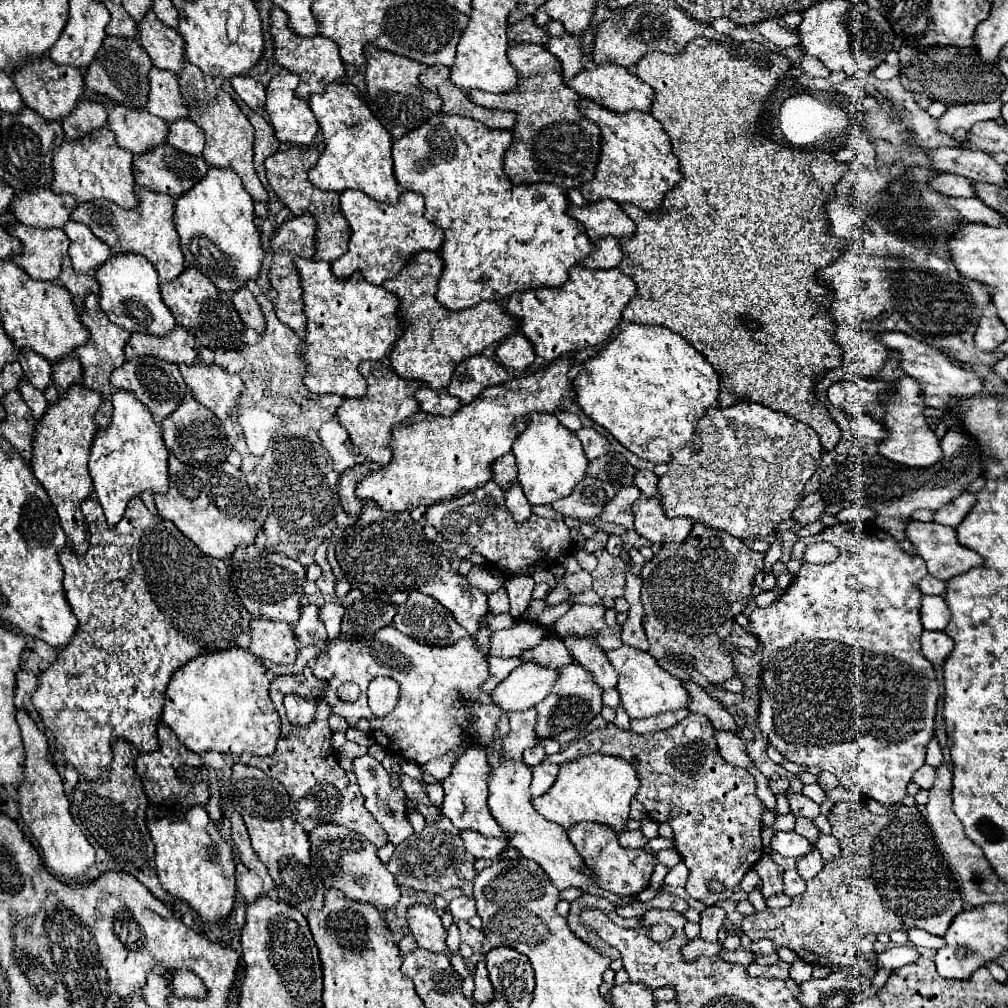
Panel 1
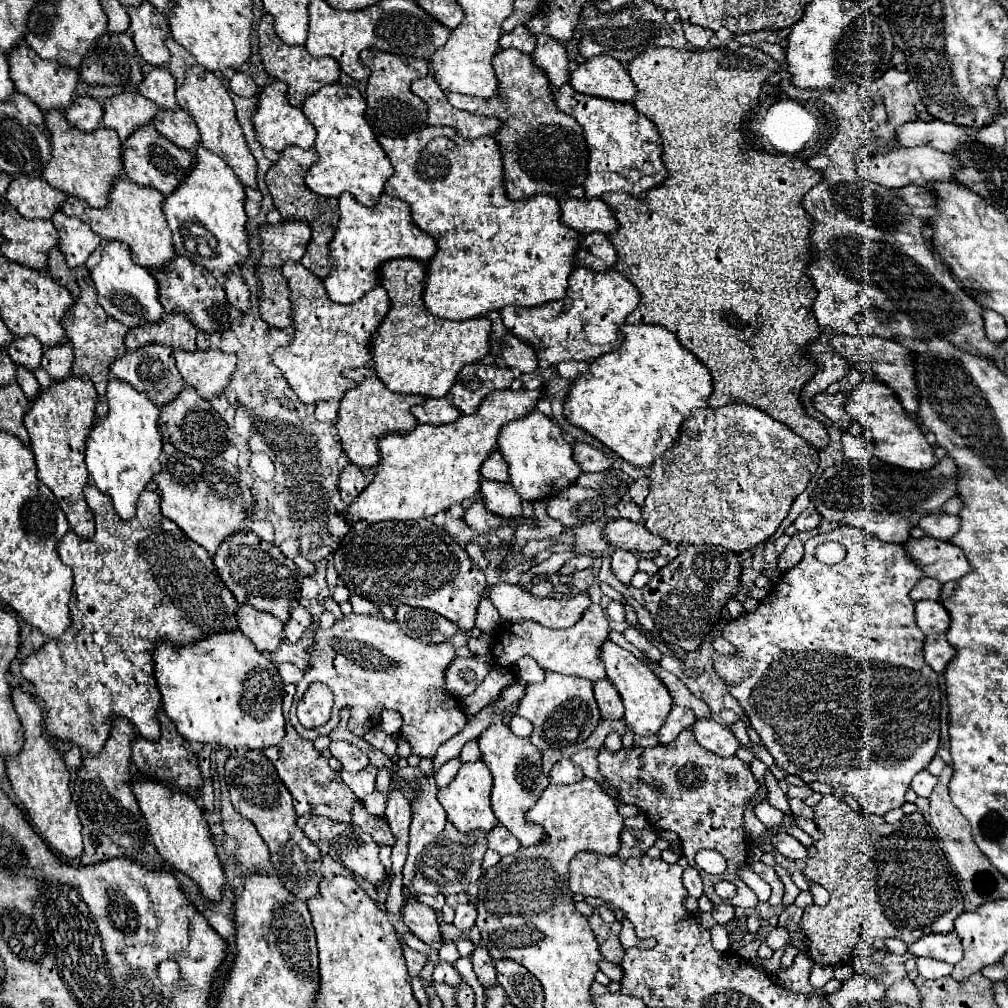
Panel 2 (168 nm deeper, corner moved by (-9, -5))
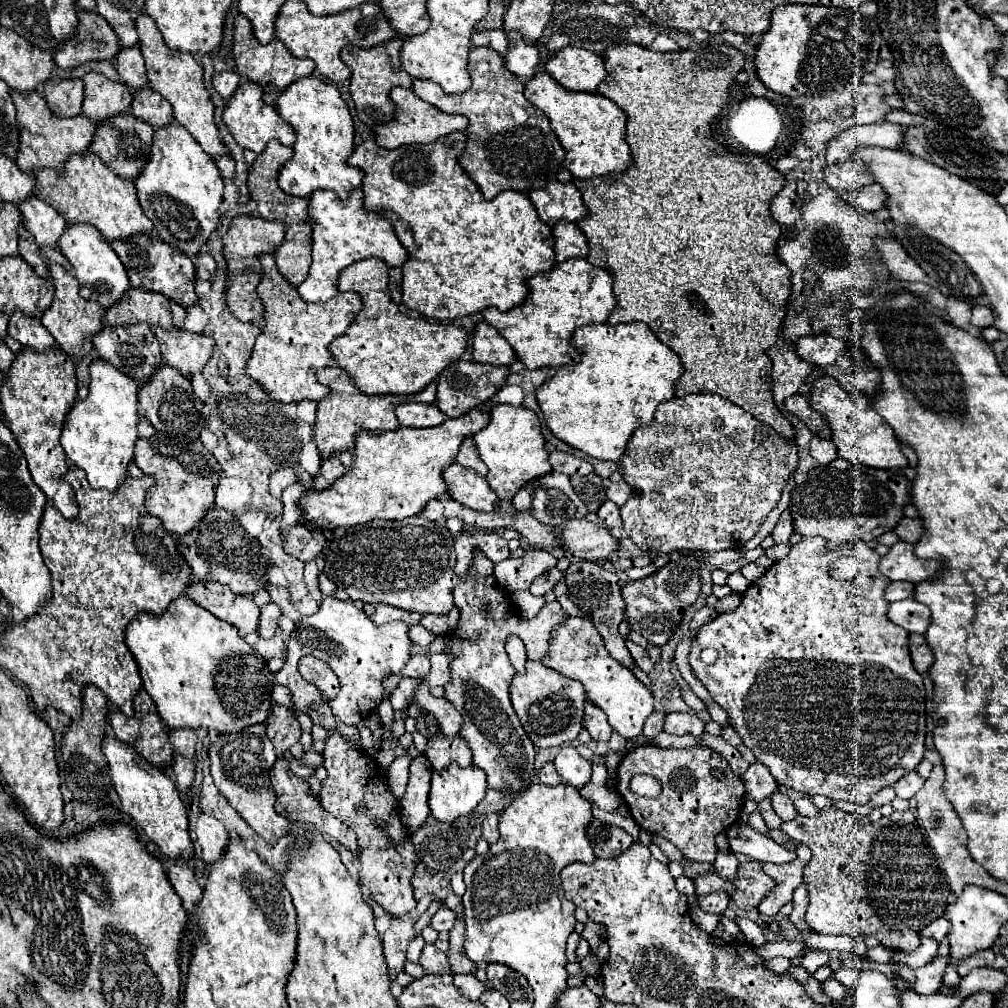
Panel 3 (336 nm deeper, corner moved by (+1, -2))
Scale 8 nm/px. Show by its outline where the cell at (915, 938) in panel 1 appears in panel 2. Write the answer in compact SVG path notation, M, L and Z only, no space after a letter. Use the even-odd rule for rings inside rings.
M954 932L938 934L938 936L930 934L910 944L908 952L916 958L932 958L932 960L956 964L962 958L962 942Z

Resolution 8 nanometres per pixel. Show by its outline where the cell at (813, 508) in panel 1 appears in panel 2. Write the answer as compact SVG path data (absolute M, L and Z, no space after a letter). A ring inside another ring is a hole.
M806 508L796 520L794 520L794 526L798 532L806 532L806 530L814 530L816 526L820 524L820 516L816 516L816 512L810 508Z

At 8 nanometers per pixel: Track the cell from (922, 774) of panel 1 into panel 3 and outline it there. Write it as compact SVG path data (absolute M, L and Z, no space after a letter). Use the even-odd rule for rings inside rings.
M912 771L912 773L906 773L900 781L896 781L894 791L896 791L898 797L910 799L910 797L914 797L920 791L922 785L924 785L924 779L916 771Z

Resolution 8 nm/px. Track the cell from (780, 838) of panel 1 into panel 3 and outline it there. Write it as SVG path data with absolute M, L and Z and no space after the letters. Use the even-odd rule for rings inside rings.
M738 825L742 829L740 837L730 839L730 849L734 853L746 853L752 859L760 861L760 863L790 863L796 859L796 851L786 849L784 845L776 843L774 839L770 839L768 835L760 835L754 829L750 829L748 825Z

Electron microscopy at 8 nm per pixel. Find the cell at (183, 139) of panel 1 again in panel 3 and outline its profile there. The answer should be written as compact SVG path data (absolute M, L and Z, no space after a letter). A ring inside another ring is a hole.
M140 89L140 93L138 91L134 93L132 113L138 119L150 123L154 129L166 127L166 125L170 125L174 121L172 105L152 89Z

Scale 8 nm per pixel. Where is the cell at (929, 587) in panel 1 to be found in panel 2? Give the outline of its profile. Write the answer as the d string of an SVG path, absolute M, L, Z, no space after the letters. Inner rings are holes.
M922 578L910 592L910 598L920 602L920 600L938 600L940 598L940 582L930 580L930 578Z

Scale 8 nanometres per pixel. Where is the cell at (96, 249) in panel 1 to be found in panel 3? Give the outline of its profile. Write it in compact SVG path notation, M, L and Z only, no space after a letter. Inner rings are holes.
M30 197L28 201L20 203L18 209L24 215L26 229L34 235L40 247L58 247L58 237L64 233L64 227L68 227L60 213L54 213L50 205L36 197Z

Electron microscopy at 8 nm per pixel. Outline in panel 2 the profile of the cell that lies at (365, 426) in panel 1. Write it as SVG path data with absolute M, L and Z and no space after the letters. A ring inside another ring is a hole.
M370 366L356 368L356 370L344 370L346 378L356 382L356 388L348 390L344 398L340 400L340 410L336 416L336 430L340 436L340 444L344 454L350 458L352 464L362 468L376 468L378 464L378 448L376 442L384 434L392 432L410 432L416 426L416 418L410 412L410 406L422 404L424 396L410 396L410 394L398 394L390 392L376 376L376 372Z

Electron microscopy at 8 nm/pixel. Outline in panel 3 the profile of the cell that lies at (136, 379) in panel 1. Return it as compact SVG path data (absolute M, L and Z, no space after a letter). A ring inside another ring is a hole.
M124 325L124 327L104 327L96 337L94 337L94 349L98 359L112 363L116 369L132 377L138 385L144 385L150 381L152 373L162 365L160 357L160 345L156 341L156 335L148 325Z

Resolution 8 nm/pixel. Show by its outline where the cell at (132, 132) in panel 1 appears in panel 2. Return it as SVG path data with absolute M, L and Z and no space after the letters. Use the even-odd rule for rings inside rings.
M122 92L112 98L106 98L102 124L106 128L114 128L124 142L136 128L146 126L156 116L158 108L154 102L146 100L138 92Z

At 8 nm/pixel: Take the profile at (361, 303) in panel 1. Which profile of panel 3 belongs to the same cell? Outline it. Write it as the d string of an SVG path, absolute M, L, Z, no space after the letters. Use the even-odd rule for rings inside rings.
M270 253L260 257L262 261L262 281L258 293L264 303L266 325L262 335L256 339L252 357L248 361L248 377L258 381L276 401L320 401L328 395L328 387L316 381L316 371L328 365L336 365L332 351L328 349L330 341L344 335L352 325L352 319L364 307L358 293L338 293L326 303L306 303L296 287L284 279L278 271L276 261Z

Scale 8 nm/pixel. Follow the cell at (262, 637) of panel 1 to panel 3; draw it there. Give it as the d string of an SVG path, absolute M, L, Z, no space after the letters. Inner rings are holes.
M198 581L190 583L188 593L192 601L208 609L218 619L224 619L238 627L240 637L248 637L250 633L256 633L258 619L260 619L260 607L254 603L250 595L234 595L228 585L216 583L216 581Z

